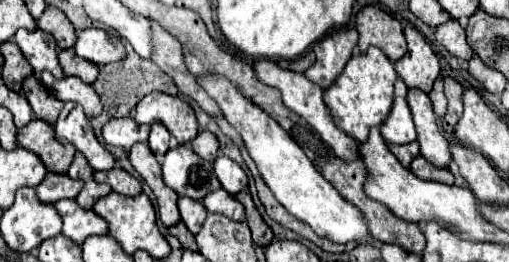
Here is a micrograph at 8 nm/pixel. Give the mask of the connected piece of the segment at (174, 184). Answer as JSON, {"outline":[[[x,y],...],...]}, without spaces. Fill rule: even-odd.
{"outline":[[[185,145],[167,151],[163,161],[163,179],[181,197],[203,201],[203,197],[221,187],[213,165],[201,159]]]}

